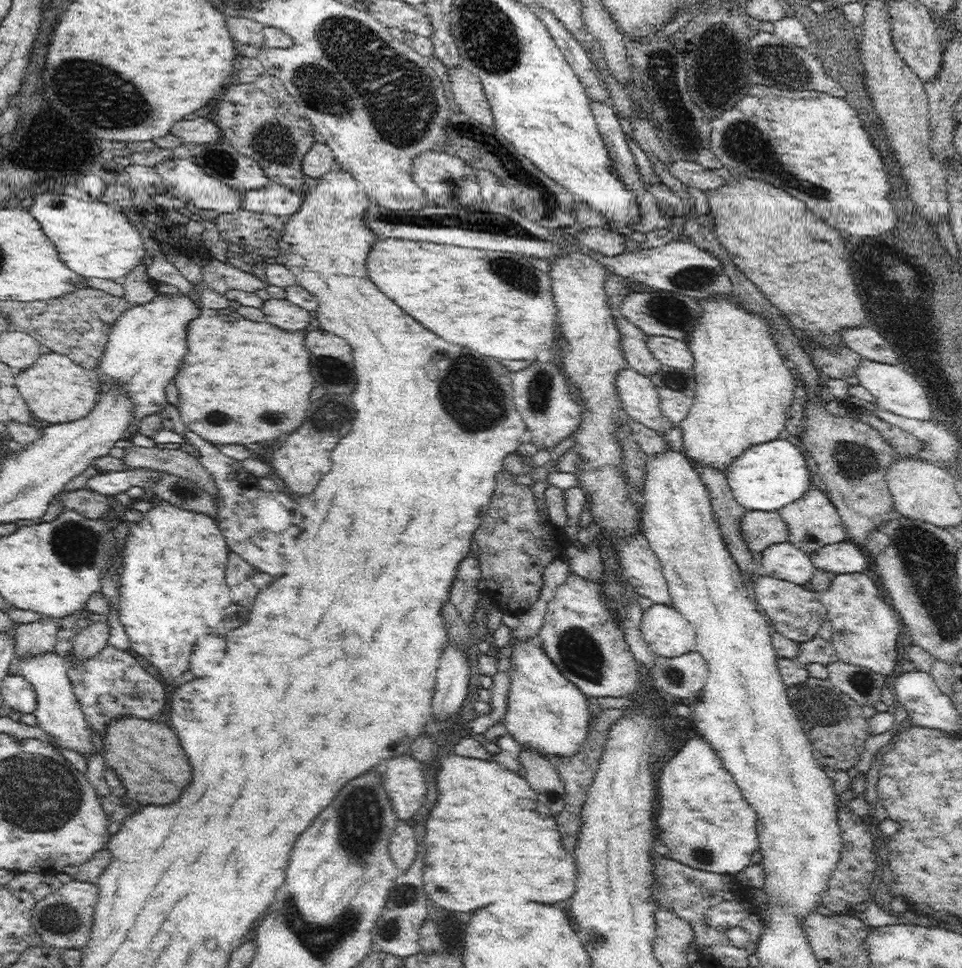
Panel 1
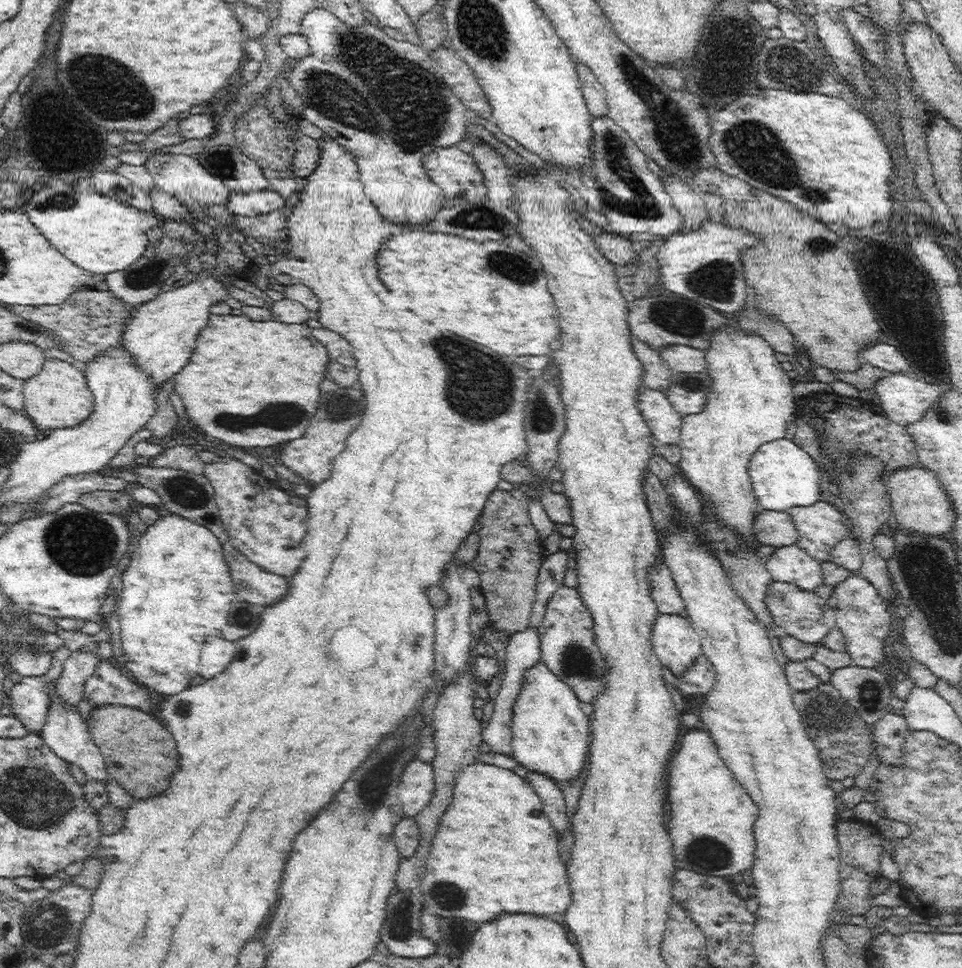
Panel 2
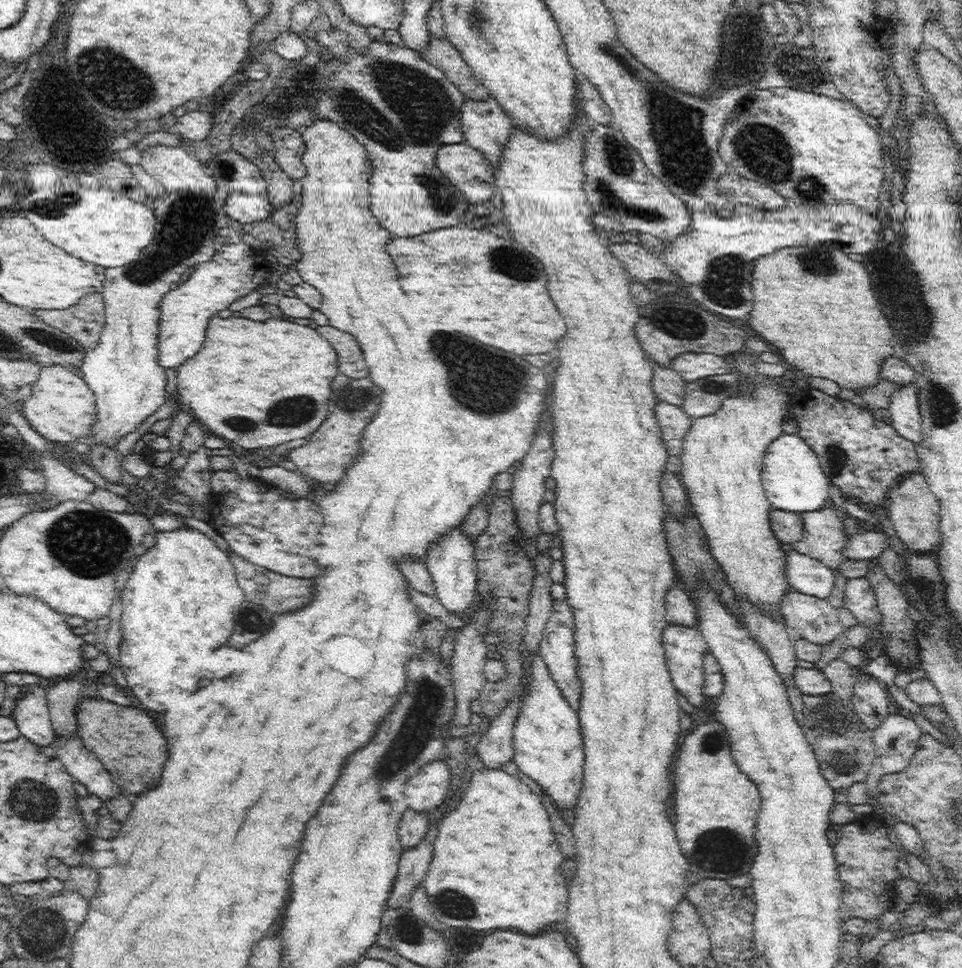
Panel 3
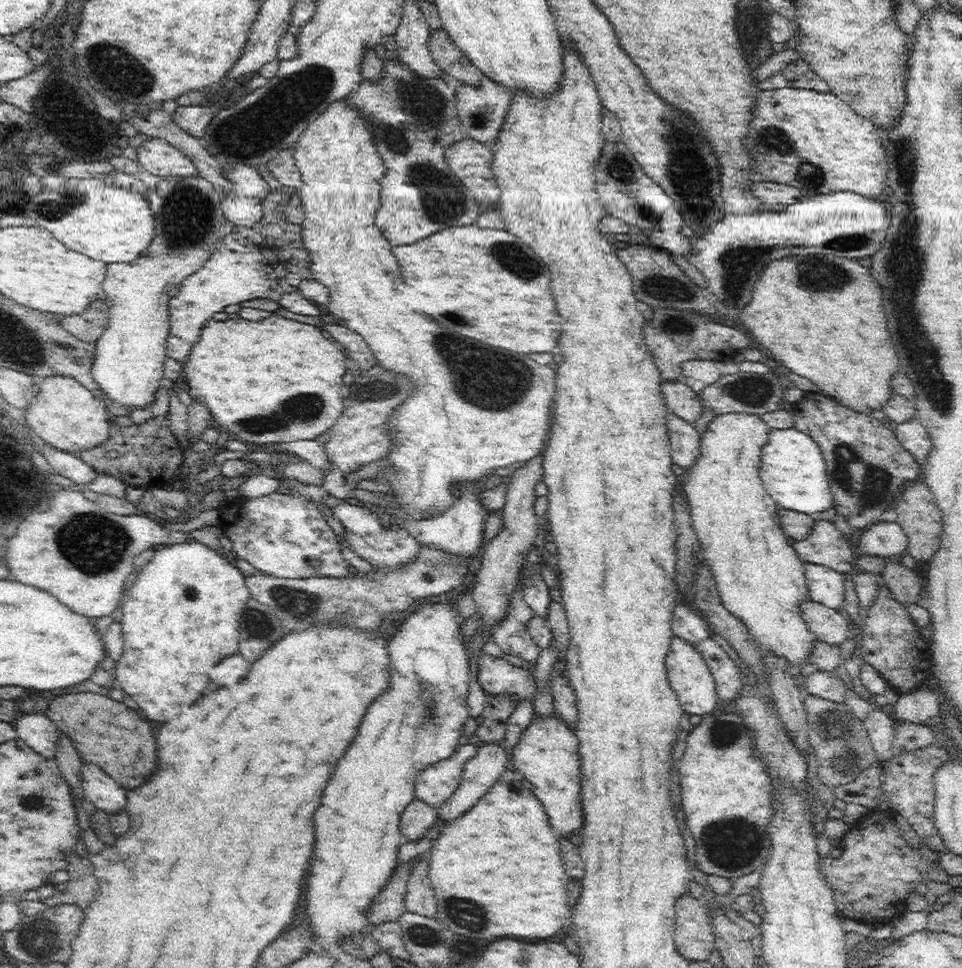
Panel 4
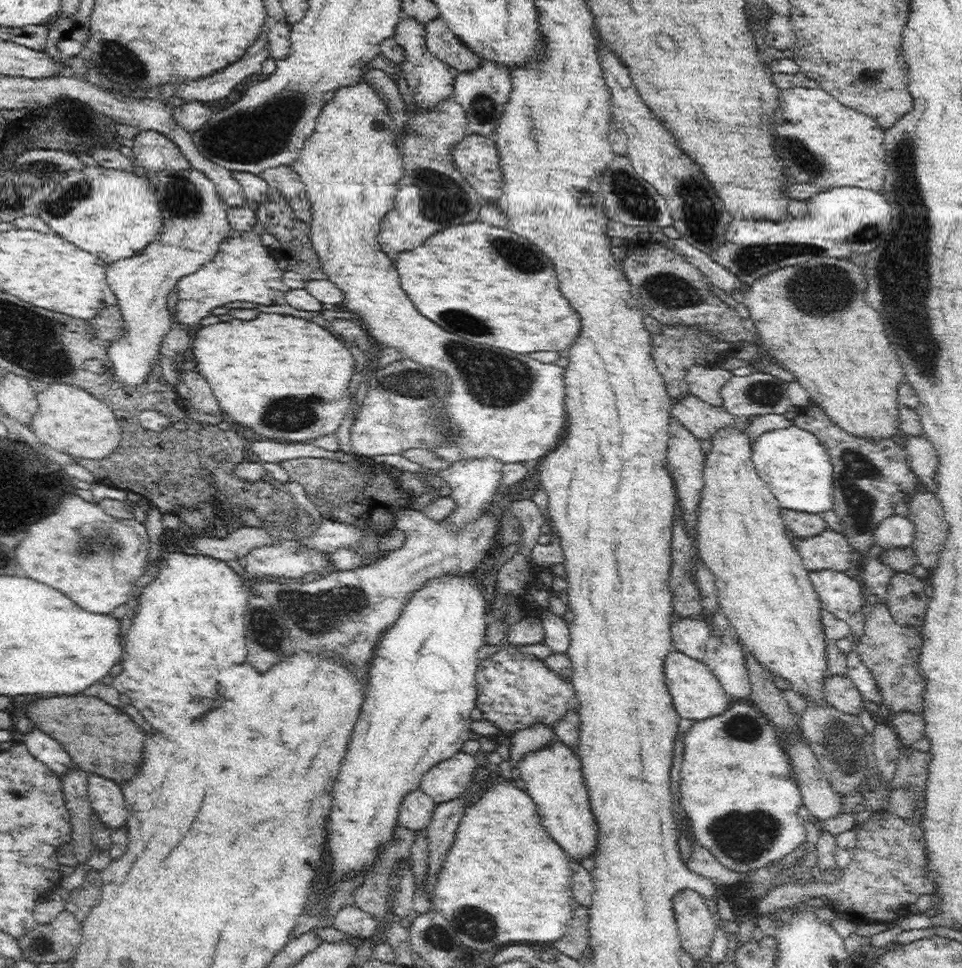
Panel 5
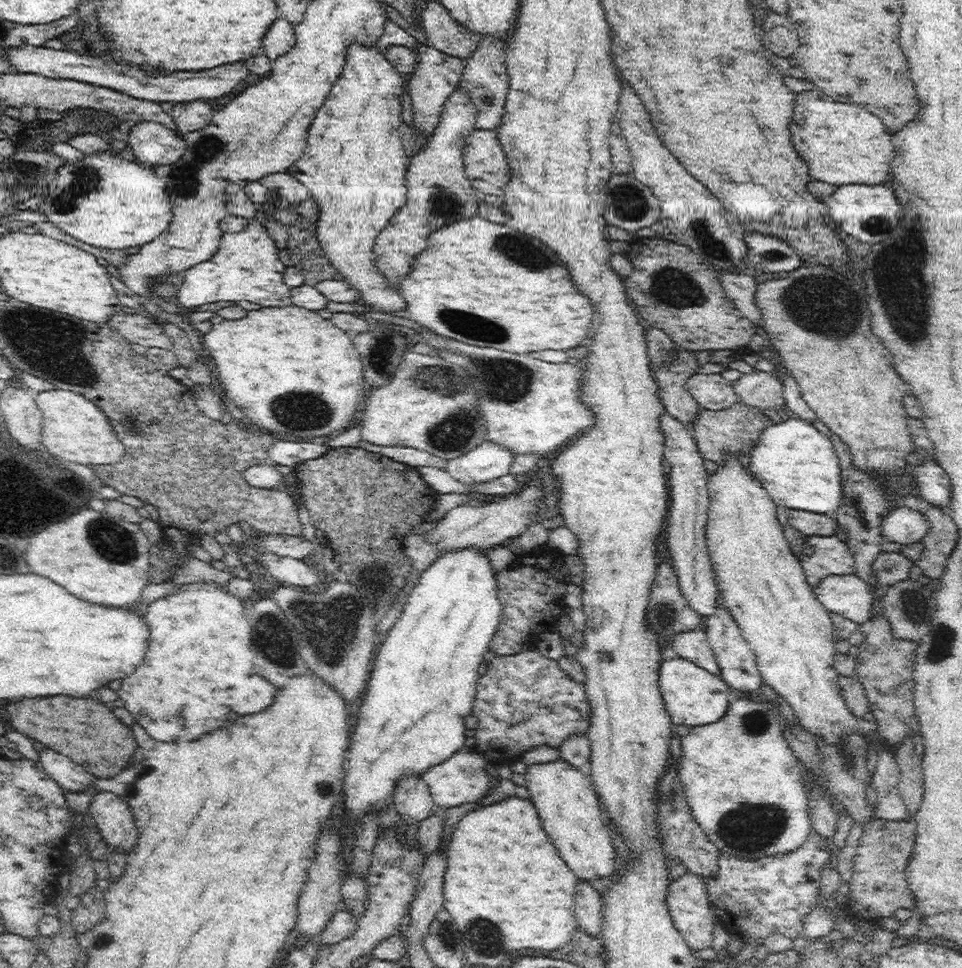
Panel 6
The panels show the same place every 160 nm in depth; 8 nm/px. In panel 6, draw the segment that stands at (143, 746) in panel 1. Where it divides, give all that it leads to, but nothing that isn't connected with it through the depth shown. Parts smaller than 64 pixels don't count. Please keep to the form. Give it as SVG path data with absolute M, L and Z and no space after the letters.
M46 696L34 700L20 700L4 708L8 722L22 736L42 742L50 750L68 756L71 761L84 767L98 778L116 776L127 768L134 752L134 738L100 700L72 698L72 696Z

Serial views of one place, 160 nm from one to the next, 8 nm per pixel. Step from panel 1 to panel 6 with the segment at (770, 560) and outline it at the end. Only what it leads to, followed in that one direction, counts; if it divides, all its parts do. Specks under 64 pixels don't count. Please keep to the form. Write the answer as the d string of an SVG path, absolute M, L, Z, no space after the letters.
M855 573L824 579L815 594L829 614L840 614L858 625L874 619L871 610L877 598L868 584Z

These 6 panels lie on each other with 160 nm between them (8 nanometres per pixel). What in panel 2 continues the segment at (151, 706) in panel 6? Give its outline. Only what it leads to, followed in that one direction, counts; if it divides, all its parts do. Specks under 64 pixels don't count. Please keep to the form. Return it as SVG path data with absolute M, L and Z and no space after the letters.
M180 515L158 519L139 539L130 556L130 564L123 572L122 600L117 613L120 617L121 648L120 666L132 680L152 694L174 696L190 688L194 676L200 674L198 662L206 636L216 638L228 622L230 606L236 600L236 588L221 542L208 528Z

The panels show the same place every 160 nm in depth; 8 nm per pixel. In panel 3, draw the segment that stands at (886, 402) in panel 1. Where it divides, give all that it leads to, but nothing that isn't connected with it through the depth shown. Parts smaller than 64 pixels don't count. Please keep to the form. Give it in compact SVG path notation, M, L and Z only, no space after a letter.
M914 384L906 388L899 388L892 401L891 425L896 429L900 438L920 446L925 432L923 421L916 402L916 388Z

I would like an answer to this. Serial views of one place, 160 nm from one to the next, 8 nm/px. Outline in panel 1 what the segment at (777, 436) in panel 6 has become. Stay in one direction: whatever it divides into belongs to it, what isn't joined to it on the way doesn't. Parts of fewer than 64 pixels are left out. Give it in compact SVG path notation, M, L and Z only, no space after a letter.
M772 439L749 448L735 462L729 485L738 502L752 511L779 511L803 498L812 488L812 474L803 447L795 440Z

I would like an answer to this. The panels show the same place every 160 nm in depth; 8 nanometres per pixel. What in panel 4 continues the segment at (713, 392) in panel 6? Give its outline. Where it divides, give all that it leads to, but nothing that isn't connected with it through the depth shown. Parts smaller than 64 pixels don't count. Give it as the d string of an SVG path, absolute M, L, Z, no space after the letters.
M731 359L724 361L691 360L683 364L681 376L692 391L703 396L704 388L718 382L723 376L738 371L738 364Z

